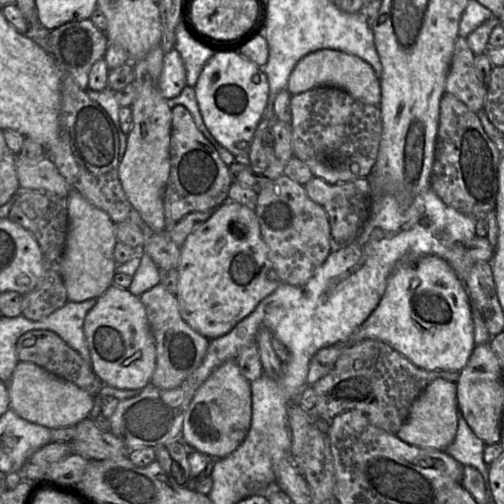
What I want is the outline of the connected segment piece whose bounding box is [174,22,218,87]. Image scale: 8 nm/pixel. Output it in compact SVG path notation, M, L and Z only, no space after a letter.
M179 22L175 29L174 49L183 60L187 86L194 87L206 62L218 51L195 42Z

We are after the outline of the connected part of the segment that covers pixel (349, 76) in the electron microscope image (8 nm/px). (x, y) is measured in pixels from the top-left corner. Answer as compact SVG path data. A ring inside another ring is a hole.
M322 49L304 56L291 72L287 90L295 95L321 86L338 87L353 98L372 106L379 107L381 102L380 79L372 66L357 56L341 51Z

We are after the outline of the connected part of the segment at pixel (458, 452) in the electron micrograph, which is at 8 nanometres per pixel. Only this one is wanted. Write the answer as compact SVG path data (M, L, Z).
M460 412L457 419L456 436L445 452L462 465L476 468L481 473L490 496L489 465L483 459L486 445L474 434Z

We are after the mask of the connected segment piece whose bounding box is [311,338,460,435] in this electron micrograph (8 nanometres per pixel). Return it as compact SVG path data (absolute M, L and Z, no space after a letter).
M373 338L363 339L350 344L339 355L333 368L313 382L312 387L316 394L316 402L311 412L313 417L318 417L330 423L339 414L350 410L358 410L367 417L372 425L396 435L407 419L412 404L429 383L437 378L456 383L459 375L460 372L457 371L422 369L389 344Z

